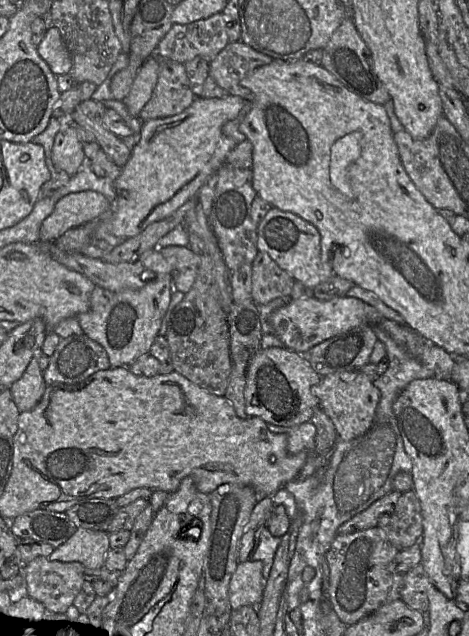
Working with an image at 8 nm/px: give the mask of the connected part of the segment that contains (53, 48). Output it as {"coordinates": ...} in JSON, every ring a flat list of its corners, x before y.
{"coordinates":[[49,26,46,29,43,39,37,46,37,52,55,76,69,73,71,68,70,54,56,27]]}

